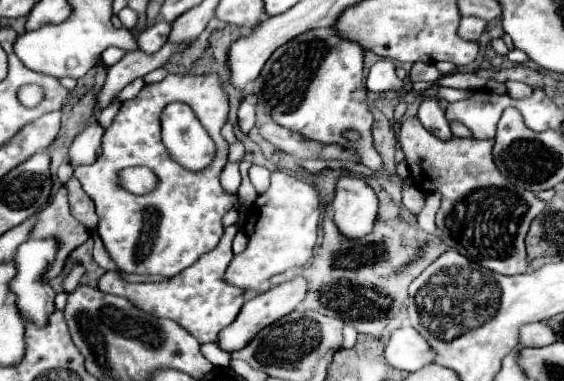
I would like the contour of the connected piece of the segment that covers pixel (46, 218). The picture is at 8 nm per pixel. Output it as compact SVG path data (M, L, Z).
M60 188L54 196L54 202L50 202L38 214L36 226L32 230L32 238L42 238L42 236L58 236L58 240L62 240L62 248L58 250L58 256L50 266L50 272L46 274L46 278L52 280L58 274L62 274L62 268L70 252L76 250L80 244L84 244L90 236L88 230L70 214L66 188Z

